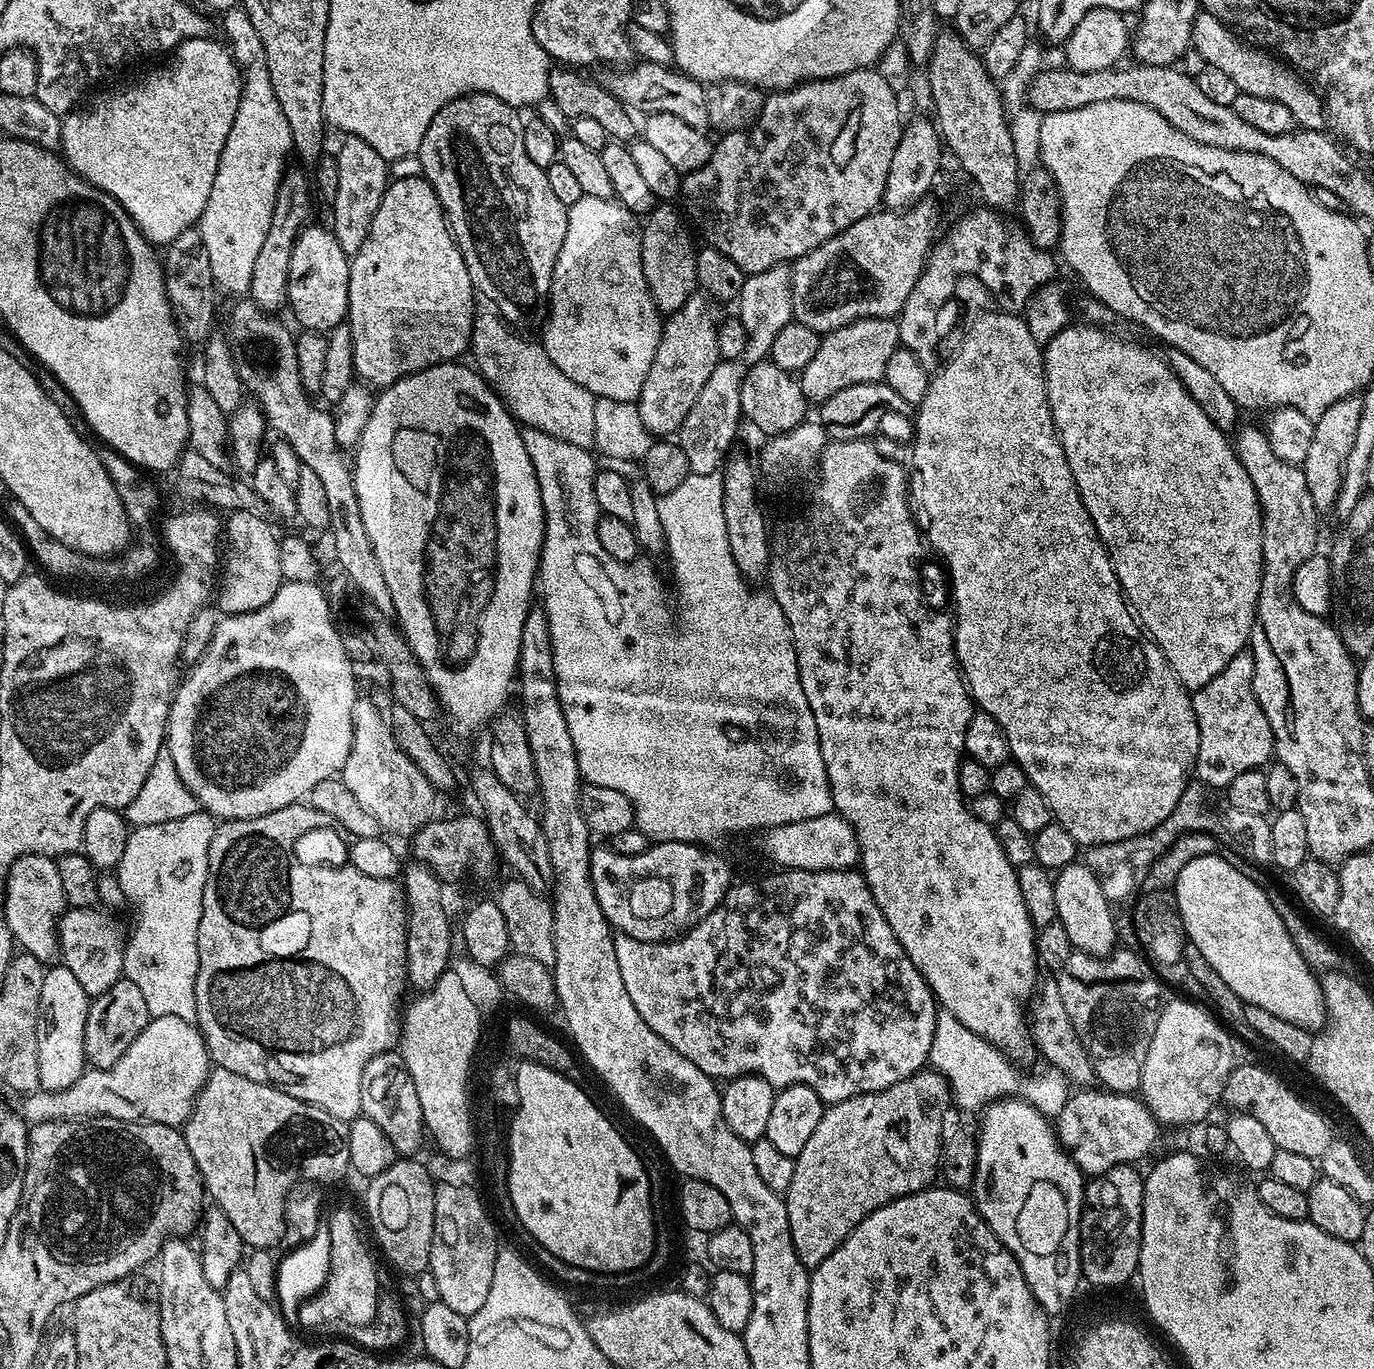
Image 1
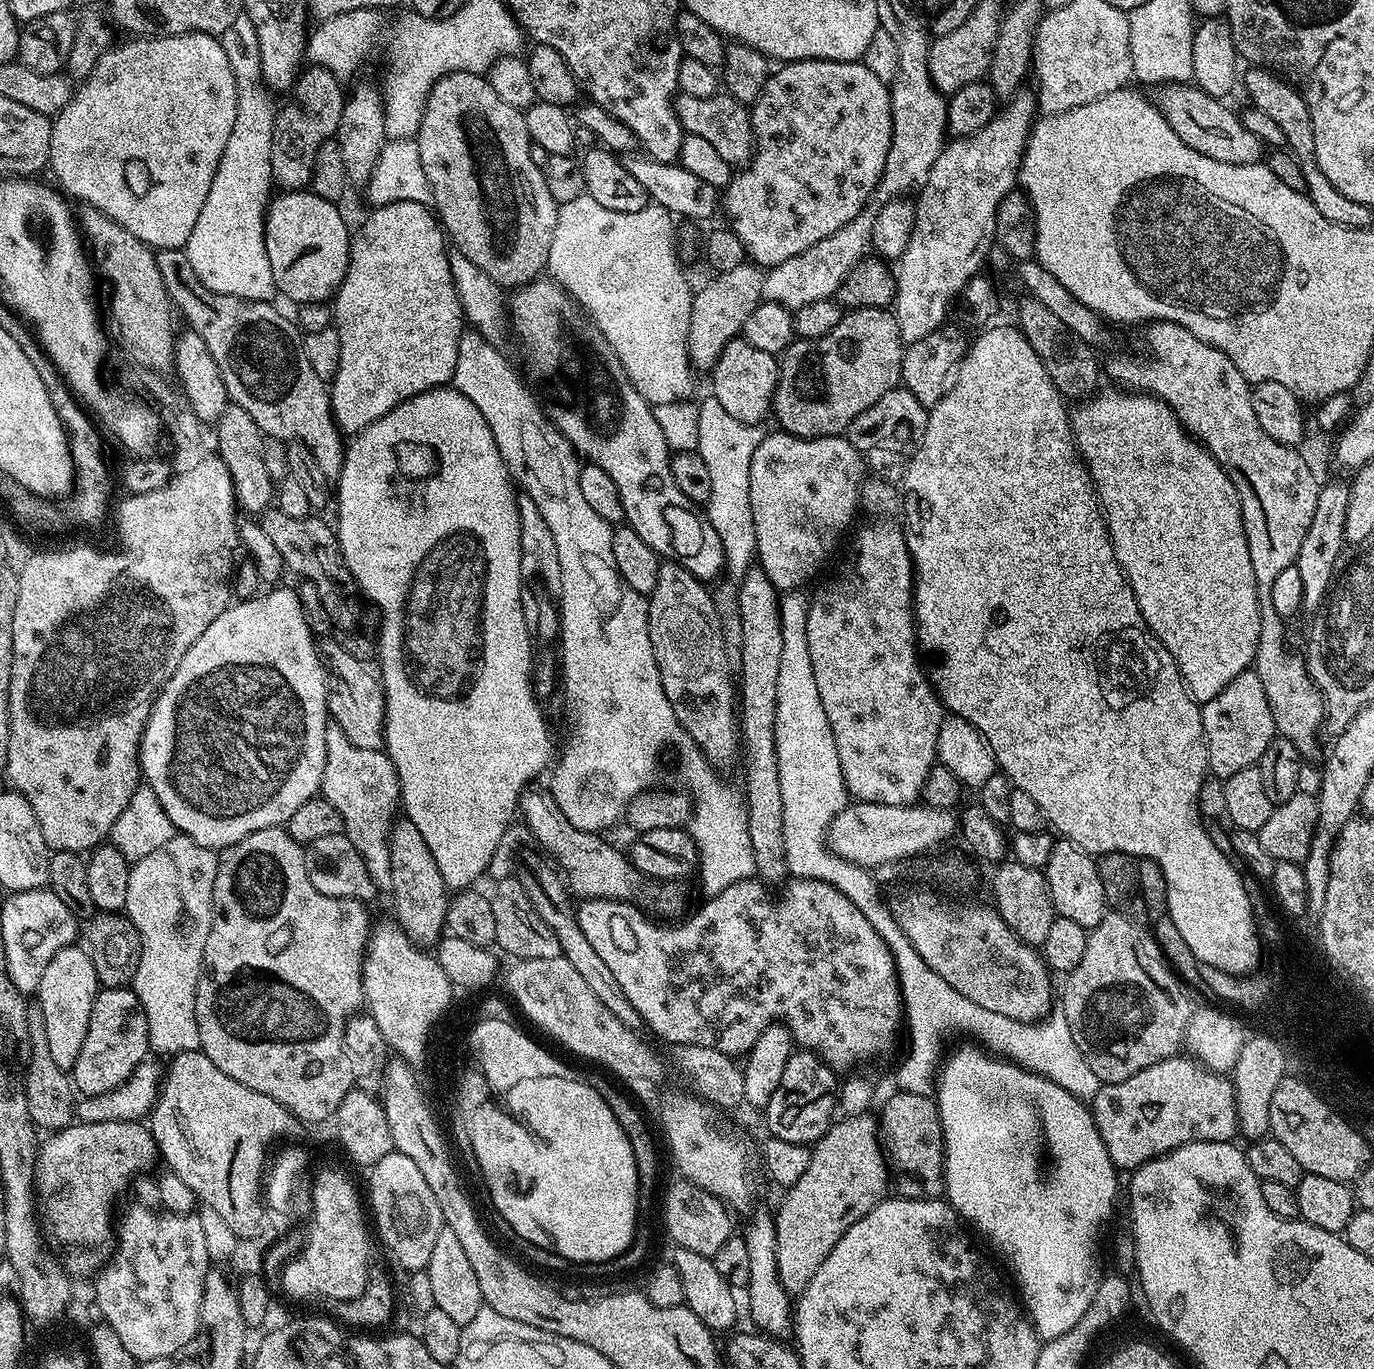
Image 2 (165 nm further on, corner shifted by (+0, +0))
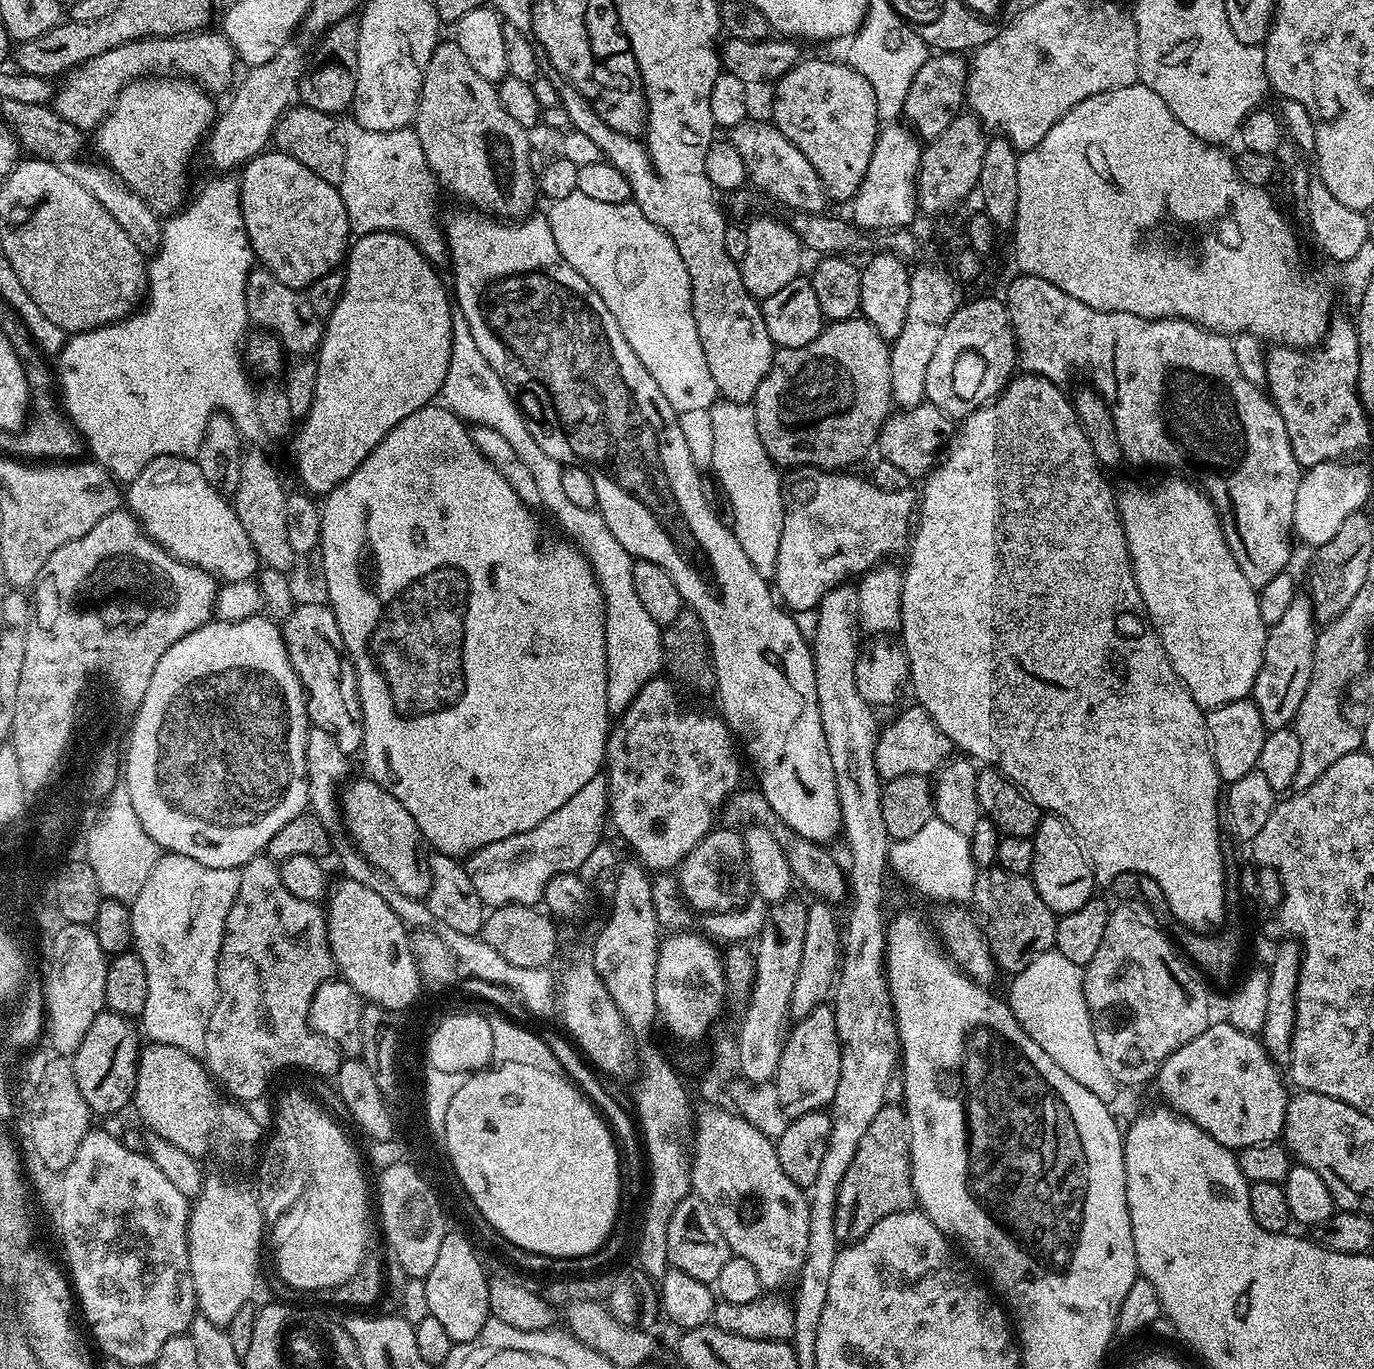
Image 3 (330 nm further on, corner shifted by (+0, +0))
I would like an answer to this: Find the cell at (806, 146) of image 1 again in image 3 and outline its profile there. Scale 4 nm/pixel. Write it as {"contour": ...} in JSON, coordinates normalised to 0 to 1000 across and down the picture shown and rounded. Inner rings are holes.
{"contour":[[[583,42],[568,58],[564,59],[565,71],[562,73],[561,90],[566,95],[572,98],[595,127],[603,147],[619,147],[627,136],[627,130],[630,127],[630,121],[633,121],[633,115],[636,112],[638,100],[640,99],[642,88],[639,83],[639,72],[636,72],[636,65],[633,60],[624,54],[616,45],[611,47],[608,44],[587,44]]]}

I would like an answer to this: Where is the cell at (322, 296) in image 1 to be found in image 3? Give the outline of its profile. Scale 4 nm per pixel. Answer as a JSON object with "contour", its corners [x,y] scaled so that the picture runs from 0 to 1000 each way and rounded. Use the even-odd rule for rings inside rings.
{"contour":[[[193,110],[184,114],[177,121],[177,126],[175,150],[186,189],[192,190],[191,195],[202,206],[216,212],[223,212],[234,200],[245,198],[255,180],[252,150],[247,137],[236,133],[205,110]]]}

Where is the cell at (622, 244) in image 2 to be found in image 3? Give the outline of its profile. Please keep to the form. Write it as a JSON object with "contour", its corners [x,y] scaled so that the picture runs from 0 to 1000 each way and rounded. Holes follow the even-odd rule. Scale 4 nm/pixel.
{"contour":[[[419,140],[398,151],[409,188],[435,212],[435,218],[447,229],[450,241],[456,244],[459,256],[473,270],[473,276],[479,279],[485,294],[493,302],[517,298],[523,287],[517,267],[514,267],[514,259],[511,259],[511,250],[508,250],[508,238],[505,238],[502,200],[488,172],[473,162],[462,148],[434,148]]]}

